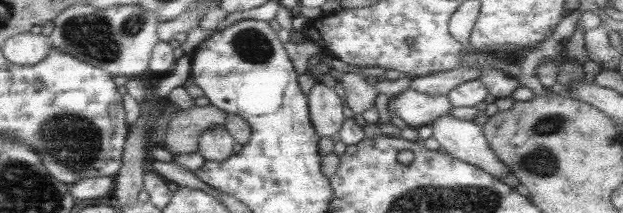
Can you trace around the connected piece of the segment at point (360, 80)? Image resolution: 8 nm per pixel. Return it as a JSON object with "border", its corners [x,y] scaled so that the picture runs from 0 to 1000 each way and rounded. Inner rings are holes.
{"border":[[[555,338],[543,380],[555,441],[555,502],[567,521],[567,540],[578,540],[602,493],[607,408],[589,390],[581,347]]]}

